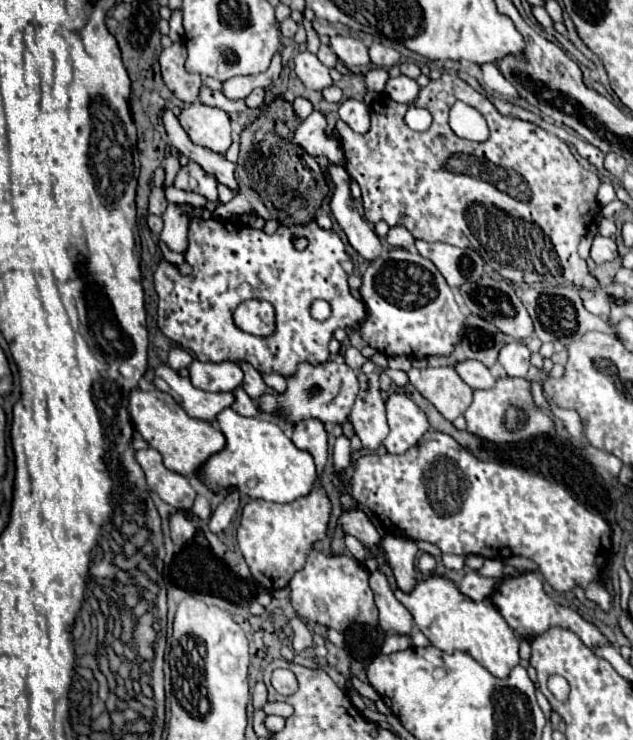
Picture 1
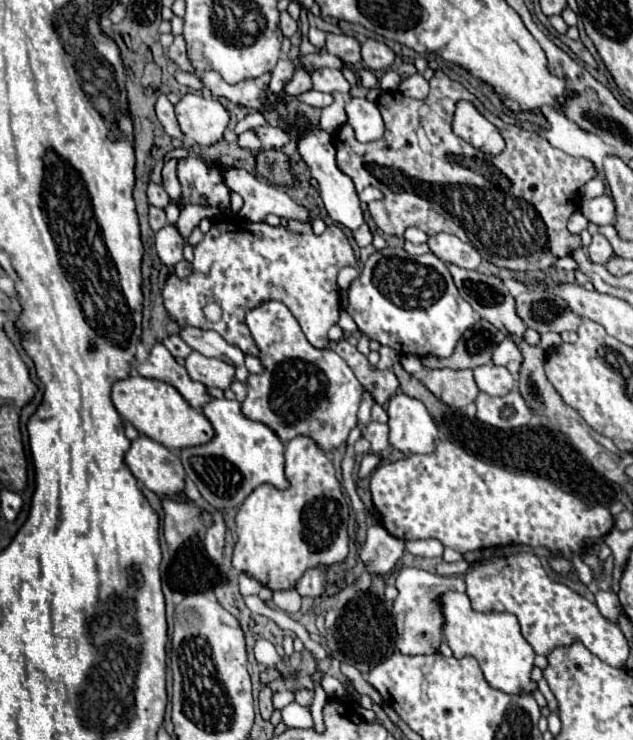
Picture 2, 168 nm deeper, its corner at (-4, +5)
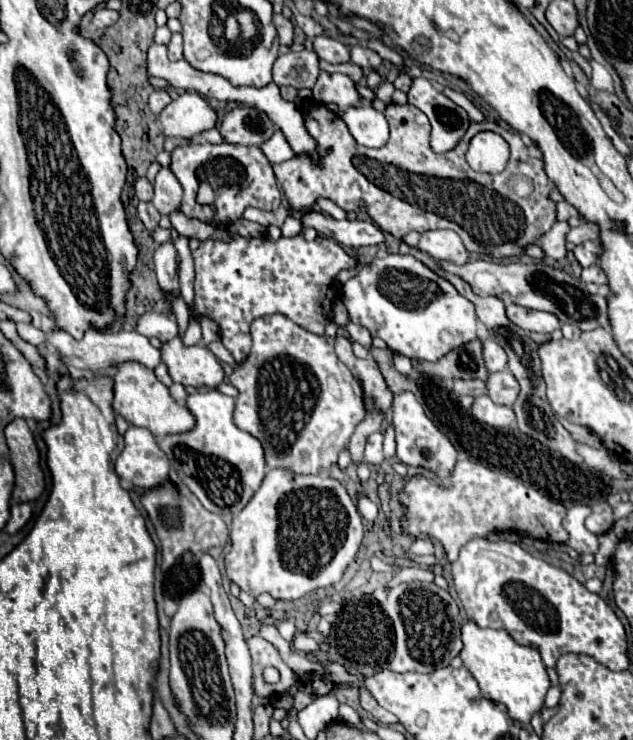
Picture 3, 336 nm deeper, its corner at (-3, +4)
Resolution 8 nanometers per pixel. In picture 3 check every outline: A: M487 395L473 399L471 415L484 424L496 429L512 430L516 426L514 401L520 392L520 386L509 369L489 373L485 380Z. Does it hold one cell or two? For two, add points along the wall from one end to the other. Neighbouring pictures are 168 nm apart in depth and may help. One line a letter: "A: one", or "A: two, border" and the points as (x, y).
A: two, border (486, 395), (496, 403), (512, 407)

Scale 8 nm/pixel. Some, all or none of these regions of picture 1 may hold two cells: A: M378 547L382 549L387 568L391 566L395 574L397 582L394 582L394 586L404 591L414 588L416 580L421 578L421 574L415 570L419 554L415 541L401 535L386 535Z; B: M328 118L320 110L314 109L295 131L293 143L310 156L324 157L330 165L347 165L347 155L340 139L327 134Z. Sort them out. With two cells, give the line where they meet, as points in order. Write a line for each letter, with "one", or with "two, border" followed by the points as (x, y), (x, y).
A: one
B: one

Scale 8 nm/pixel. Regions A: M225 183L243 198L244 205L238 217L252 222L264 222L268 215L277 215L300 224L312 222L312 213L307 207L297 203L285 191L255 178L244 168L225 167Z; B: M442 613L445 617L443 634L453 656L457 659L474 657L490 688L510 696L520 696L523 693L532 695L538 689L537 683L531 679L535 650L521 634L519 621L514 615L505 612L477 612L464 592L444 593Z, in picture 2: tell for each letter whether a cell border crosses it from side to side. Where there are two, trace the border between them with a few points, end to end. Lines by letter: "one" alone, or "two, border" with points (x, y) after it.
A: one
B: one

